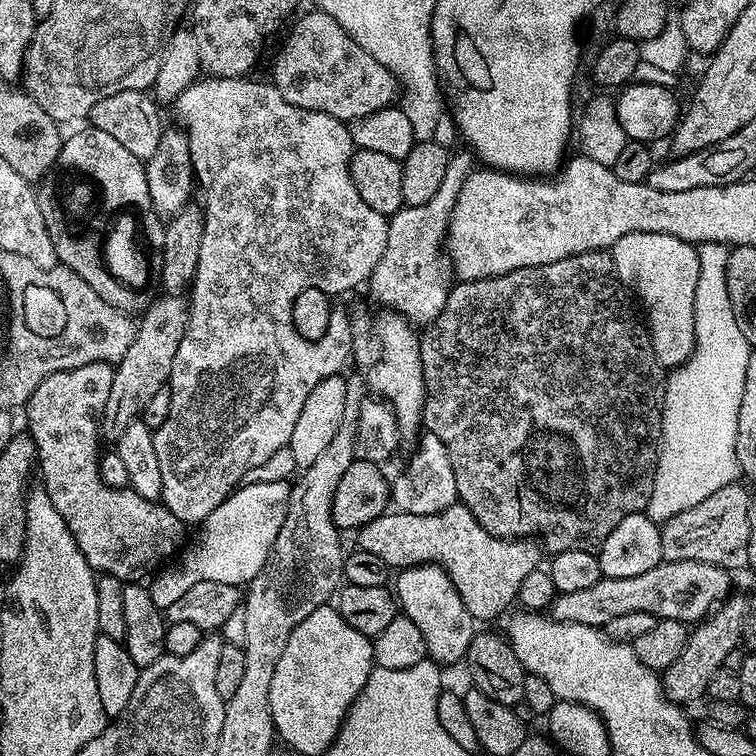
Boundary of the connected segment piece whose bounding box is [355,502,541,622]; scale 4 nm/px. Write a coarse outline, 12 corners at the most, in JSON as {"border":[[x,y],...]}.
{"border":[[459,502],[389,510],[355,536],[392,570],[439,564],[477,622],[515,605],[541,563]]}

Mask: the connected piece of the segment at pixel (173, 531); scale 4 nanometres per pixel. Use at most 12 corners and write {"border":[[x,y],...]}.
{"border":[[111,364],[28,399],[42,486],[88,565],[140,582],[186,525],[102,482]]}

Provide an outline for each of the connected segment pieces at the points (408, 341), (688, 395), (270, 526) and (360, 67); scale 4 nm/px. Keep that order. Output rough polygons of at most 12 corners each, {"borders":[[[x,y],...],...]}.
{"borders":[[[379,315],[388,364],[367,387],[390,405],[401,437],[421,431],[424,371],[417,329]],[[702,244],[696,345],[666,376],[657,522],[737,483],[753,349]],[[284,480],[237,487],[203,520],[154,606],[203,580],[244,586],[288,513]],[[328,10],[308,12],[270,80],[345,122],[389,107],[398,81]]]}

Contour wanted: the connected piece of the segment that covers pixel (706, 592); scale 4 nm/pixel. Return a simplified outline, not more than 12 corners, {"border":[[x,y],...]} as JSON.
{"border":[[662,562],[559,593],[550,615],[603,629],[645,612],[699,622],[728,599],[725,569]]}

